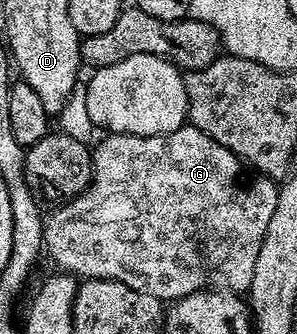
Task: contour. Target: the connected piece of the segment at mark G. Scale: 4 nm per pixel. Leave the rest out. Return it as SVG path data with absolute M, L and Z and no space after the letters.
M185 125L173 133L164 135L112 135L102 136L99 144L94 144L91 153L91 184L74 199L64 202L52 215L46 216L43 224L43 245L46 254L56 263L56 268L76 277L89 279L112 279L121 281L141 293L153 293L153 297L164 301L184 299L198 291L230 291L247 293L251 290L253 268L257 266L257 253L261 250L261 241L265 241L265 229L269 229L269 217L273 217L273 209L277 209L276 180L266 175L246 175L244 164L229 149L222 147L213 137L201 133L201 129Z

